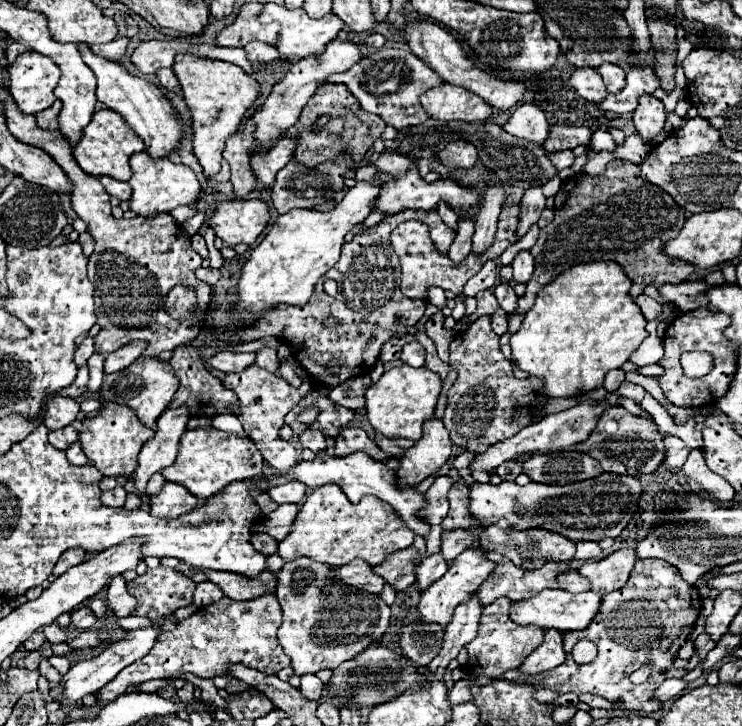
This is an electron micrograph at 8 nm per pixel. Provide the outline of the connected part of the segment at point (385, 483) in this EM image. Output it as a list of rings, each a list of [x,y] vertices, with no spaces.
[[[318,452],[314,456],[314,460],[298,462],[294,468],[290,468],[288,474],[272,474],[268,478],[256,480],[254,488],[260,490],[260,492],[266,492],[272,486],[286,484],[286,482],[292,482],[292,480],[298,480],[298,482],[306,484],[308,488],[318,488],[318,486],[324,486],[324,484],[338,484],[342,488],[342,492],[348,496],[350,502],[358,502],[362,496],[368,496],[368,494],[378,496],[380,500],[388,502],[398,512],[402,522],[412,532],[416,532],[416,534],[426,538],[426,534],[430,530],[430,526],[416,516],[416,512],[424,506],[422,494],[418,494],[416,488],[400,488],[398,482],[396,482],[396,472],[388,470],[384,462],[376,462],[370,456],[366,456],[364,452],[354,452],[354,454],[348,454],[348,456],[334,456],[334,454],[328,454],[328,452]]]

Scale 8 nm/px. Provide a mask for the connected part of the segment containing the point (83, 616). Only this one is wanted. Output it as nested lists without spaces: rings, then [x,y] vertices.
[[[82,606],[82,608],[72,612],[72,624],[78,630],[90,630],[94,626],[94,622],[96,622],[96,616],[88,606]]]

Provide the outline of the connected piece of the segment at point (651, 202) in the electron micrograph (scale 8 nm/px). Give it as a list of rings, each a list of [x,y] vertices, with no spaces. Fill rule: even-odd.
[[[612,160],[600,176],[576,174],[562,184],[556,198],[570,200],[570,206],[554,210],[554,220],[540,230],[540,236],[530,250],[536,258],[536,268],[526,286],[526,294],[518,298],[518,312],[528,312],[544,284],[580,262],[618,262],[632,280],[630,296],[634,298],[640,296],[646,286],[660,288],[662,284],[680,284],[694,272],[692,264],[678,262],[664,254],[664,244],[670,238],[676,238],[686,222],[684,210],[670,194],[662,192],[662,188],[642,180],[636,164]]]

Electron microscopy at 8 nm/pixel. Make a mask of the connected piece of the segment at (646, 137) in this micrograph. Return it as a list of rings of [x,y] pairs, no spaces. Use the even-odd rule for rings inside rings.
[[[642,96],[640,104],[634,112],[634,126],[640,134],[640,138],[646,144],[654,144],[654,138],[662,132],[664,122],[666,122],[664,104],[654,96]]]

